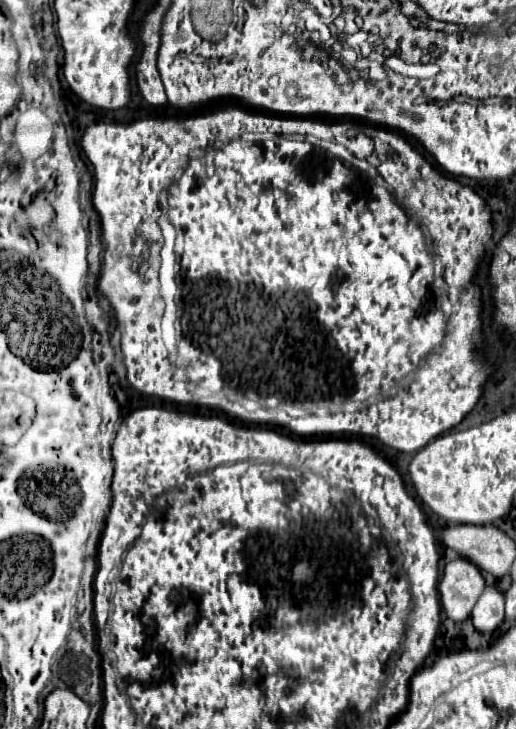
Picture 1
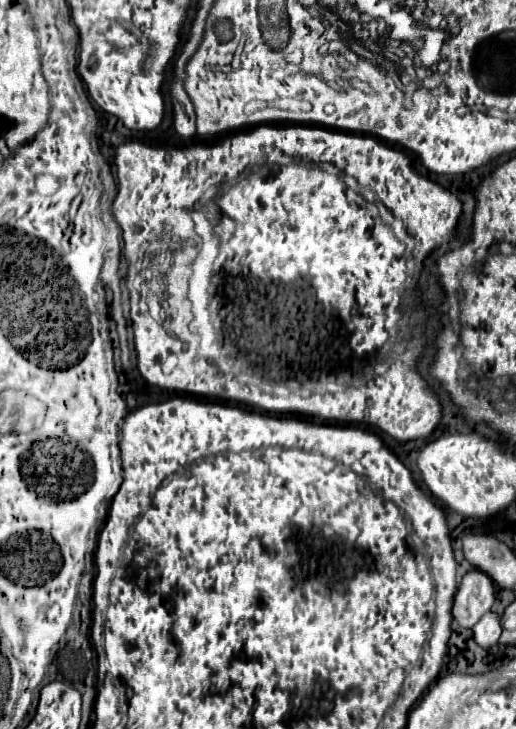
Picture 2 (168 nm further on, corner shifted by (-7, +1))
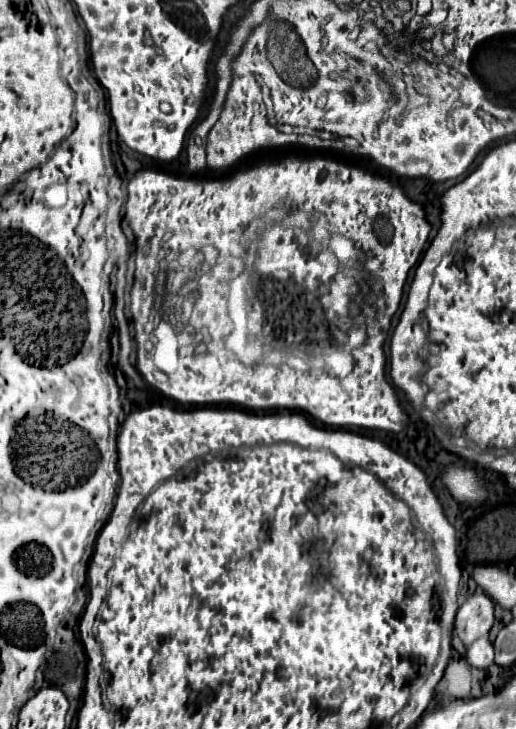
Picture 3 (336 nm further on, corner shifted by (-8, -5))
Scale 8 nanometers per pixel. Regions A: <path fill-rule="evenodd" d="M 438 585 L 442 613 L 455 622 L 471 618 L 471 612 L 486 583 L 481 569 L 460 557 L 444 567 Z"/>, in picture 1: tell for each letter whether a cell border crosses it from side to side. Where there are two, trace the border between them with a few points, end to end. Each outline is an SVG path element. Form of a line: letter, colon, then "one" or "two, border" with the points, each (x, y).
A: one

